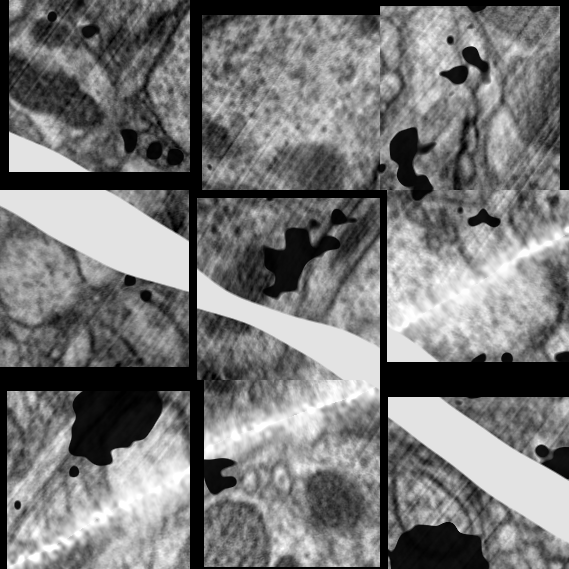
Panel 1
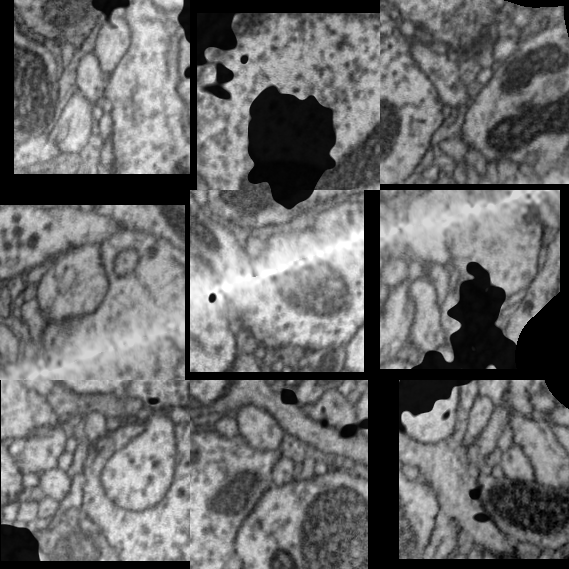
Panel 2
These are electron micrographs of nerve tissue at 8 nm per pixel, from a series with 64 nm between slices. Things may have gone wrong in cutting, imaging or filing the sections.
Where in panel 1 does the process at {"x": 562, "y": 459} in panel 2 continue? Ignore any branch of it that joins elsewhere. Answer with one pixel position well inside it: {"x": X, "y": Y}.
{"x": 23, "y": 492}

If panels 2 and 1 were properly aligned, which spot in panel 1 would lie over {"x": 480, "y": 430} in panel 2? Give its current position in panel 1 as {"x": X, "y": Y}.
{"x": 69, "y": 488}

